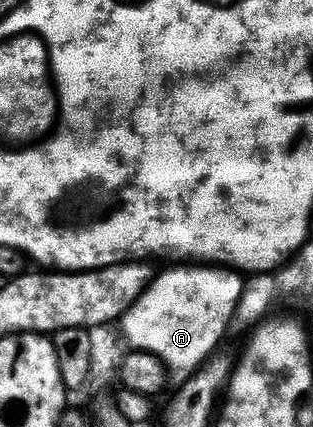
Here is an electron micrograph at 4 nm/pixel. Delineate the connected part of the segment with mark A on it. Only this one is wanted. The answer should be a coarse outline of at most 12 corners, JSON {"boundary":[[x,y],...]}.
{"boundary":[[225,266],[162,271],[124,339],[173,370],[214,355],[246,286]]}

